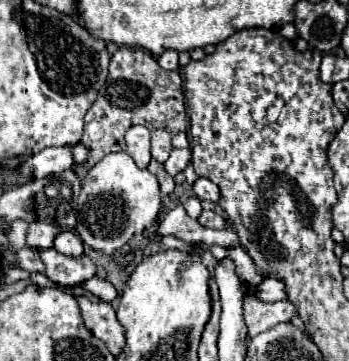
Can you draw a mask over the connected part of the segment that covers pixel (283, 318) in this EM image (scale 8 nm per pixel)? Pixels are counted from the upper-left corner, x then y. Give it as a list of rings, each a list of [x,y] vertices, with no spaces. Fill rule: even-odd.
[[[254,290],[244,292],[244,322],[248,326],[248,342],[256,334],[274,328],[276,324],[292,322],[294,316],[298,316],[298,310],[288,298],[280,302],[264,302],[254,294]]]

